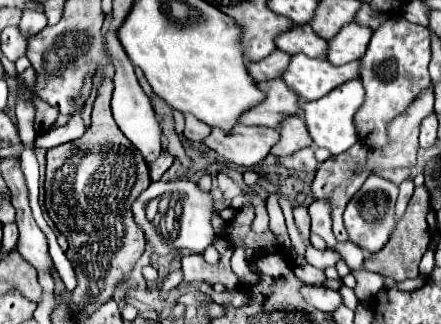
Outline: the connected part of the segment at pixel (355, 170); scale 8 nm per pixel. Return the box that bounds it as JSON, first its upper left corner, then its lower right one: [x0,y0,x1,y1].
[312,145,370,241]

